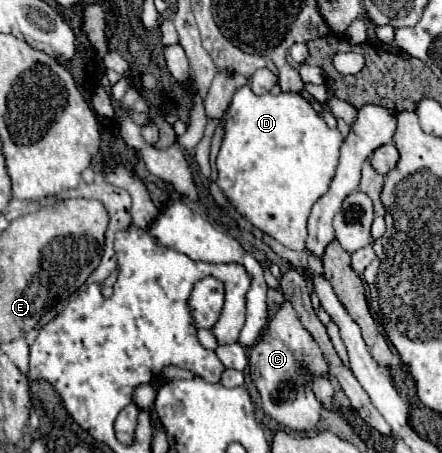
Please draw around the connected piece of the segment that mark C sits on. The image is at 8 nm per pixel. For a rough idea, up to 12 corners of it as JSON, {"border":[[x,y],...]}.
{"border":[[288,300],[250,348],[262,410],[310,432],[330,366]]}

